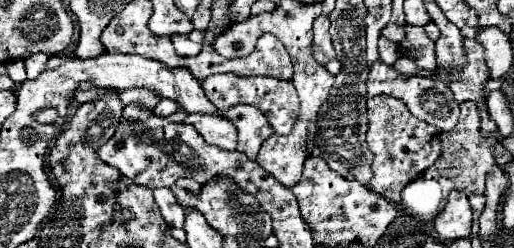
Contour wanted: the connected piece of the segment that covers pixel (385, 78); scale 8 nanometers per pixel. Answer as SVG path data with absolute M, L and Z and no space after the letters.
M377 60L371 66L369 80L367 80L367 98L373 98L377 94L389 94L399 100L403 100L409 108L409 112L427 124L435 126L439 132L449 132L459 122L459 104L453 98L453 92L449 86L445 86L441 80L435 78L423 78L423 76L405 76L397 72L393 66L385 66L381 60Z

